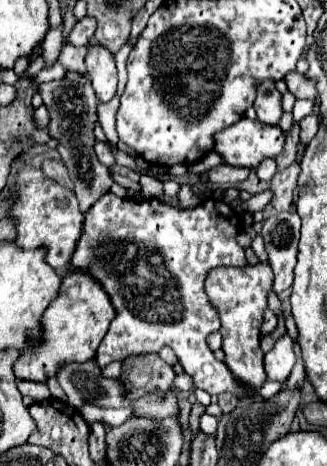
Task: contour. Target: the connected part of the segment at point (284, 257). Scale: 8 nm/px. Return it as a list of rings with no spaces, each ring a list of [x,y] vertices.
[[[274,213],[268,217],[260,235],[270,255],[270,267],[274,271],[274,293],[282,293],[294,281],[296,249],[300,241],[300,217],[298,213]]]

